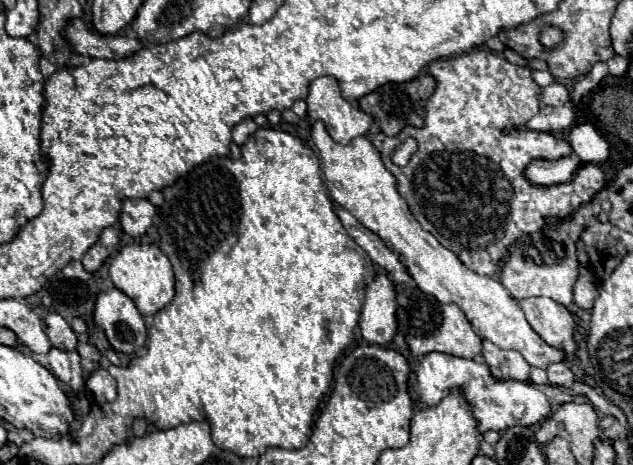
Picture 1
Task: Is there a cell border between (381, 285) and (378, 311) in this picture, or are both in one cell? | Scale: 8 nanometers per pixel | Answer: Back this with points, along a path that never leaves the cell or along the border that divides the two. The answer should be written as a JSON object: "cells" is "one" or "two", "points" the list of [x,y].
{"cells":"one","points":[[376,309]]}

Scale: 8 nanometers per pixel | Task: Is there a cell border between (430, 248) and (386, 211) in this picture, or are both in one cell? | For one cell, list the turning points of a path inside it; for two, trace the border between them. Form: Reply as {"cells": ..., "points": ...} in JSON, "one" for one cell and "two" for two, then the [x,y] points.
{"cells":"one","points":[[403,232],[387,211]]}

